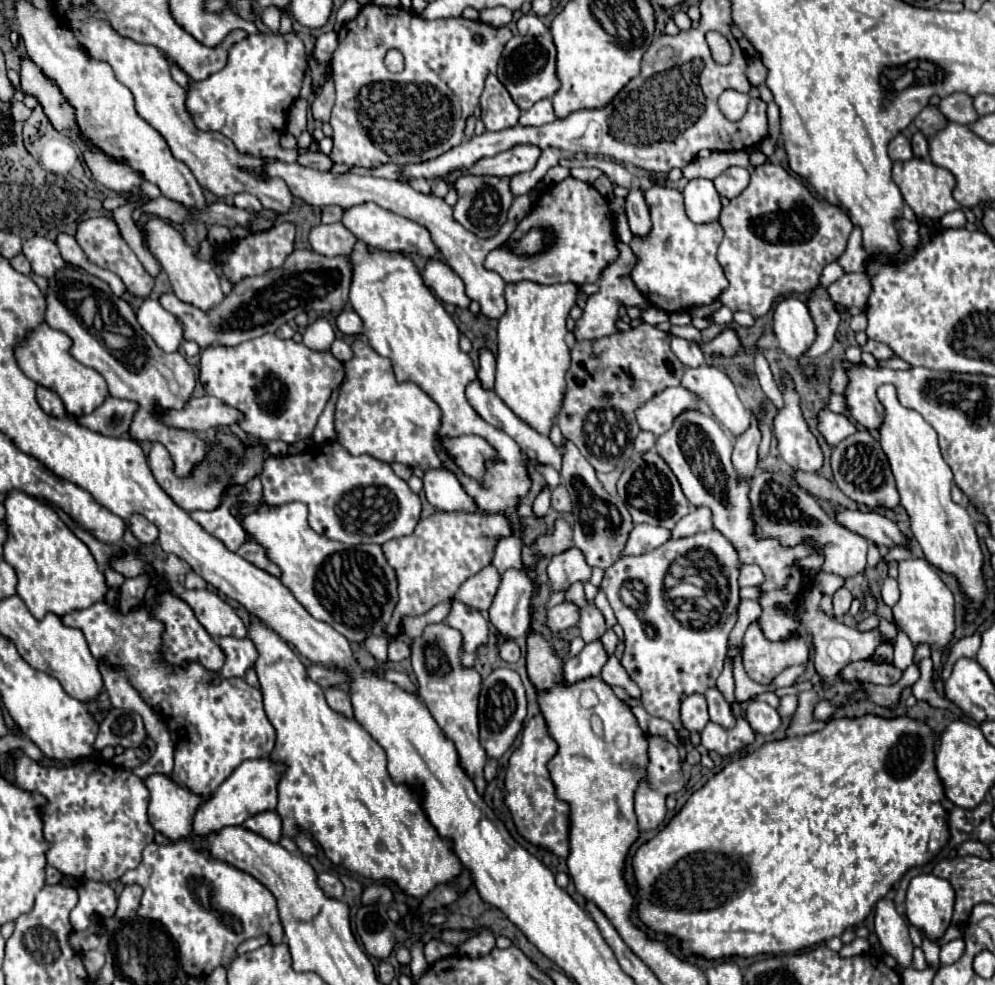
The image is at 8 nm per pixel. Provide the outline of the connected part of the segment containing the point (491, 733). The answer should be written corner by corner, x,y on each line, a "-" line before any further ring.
495,669
487,679
483,679
479,695
479,741
487,757
499,759
513,745
517,733
521,731
525,715
527,715
525,689
515,671

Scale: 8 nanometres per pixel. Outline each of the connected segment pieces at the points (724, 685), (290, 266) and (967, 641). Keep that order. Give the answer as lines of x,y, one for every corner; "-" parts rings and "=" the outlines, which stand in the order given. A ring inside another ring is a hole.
729,659
725,661
725,669
723,669
721,677
717,679
717,687
721,689
721,693
725,695
729,705
733,705
735,703
735,693
733,693
735,691
735,681
733,681
733,665
731,665
=
295,249
281,267
269,269
257,277
243,277
233,285
231,293
209,311
201,311
195,305
183,303
173,293
163,295
159,303
169,313
173,313
177,321
181,321
185,341
195,341
199,347
233,347
247,339
275,333
279,325
291,323
293,317
303,311
341,313
349,295
351,269
349,257
321,257
307,249
=
977,631
973,633
973,637
965,637
961,641
957,641
951,651
949,651
949,657
945,659
945,665
943,665
943,679
951,675
951,667
953,663
959,659
959,657
975,657
979,649
979,637
977,637

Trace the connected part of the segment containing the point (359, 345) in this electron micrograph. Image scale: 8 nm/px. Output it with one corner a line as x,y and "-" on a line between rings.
361,337
351,343
353,357
345,363
345,381
339,389
335,403
335,433
337,441
351,455
371,455
385,463
403,463
409,467
421,467
423,471
447,469
441,461
441,453
453,459
453,465
463,475
483,481
485,465
499,461
493,445
479,435
441,437
441,409
413,383
397,383
393,377
391,361
381,357

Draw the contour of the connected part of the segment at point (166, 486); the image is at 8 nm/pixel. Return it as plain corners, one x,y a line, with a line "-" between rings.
217,431
215,441
209,441
209,451
205,455
205,459
193,467
189,477
175,475
173,459
163,443
153,443
147,459
149,459
149,467
151,467
155,481
181,509
185,509
185,511
197,511
197,509
213,511
221,505
221,501
225,499
225,495
231,487
247,485
253,477
261,475
263,463
267,459
265,453
267,453
267,445
263,441
259,441
259,445
255,445
255,447
245,447
237,435

